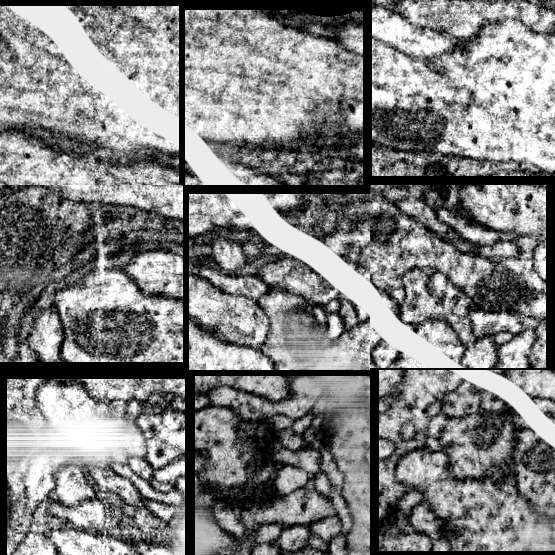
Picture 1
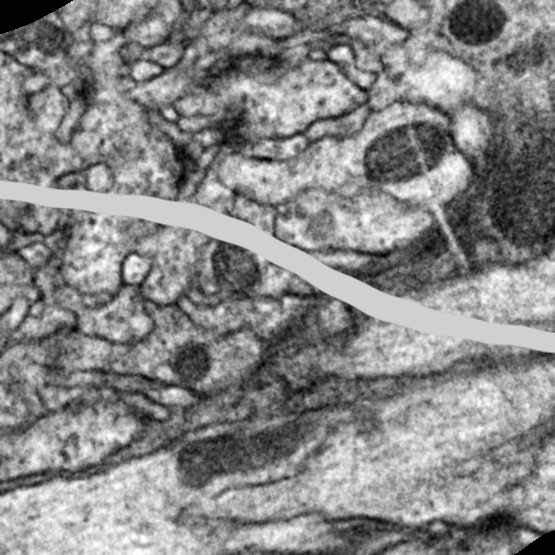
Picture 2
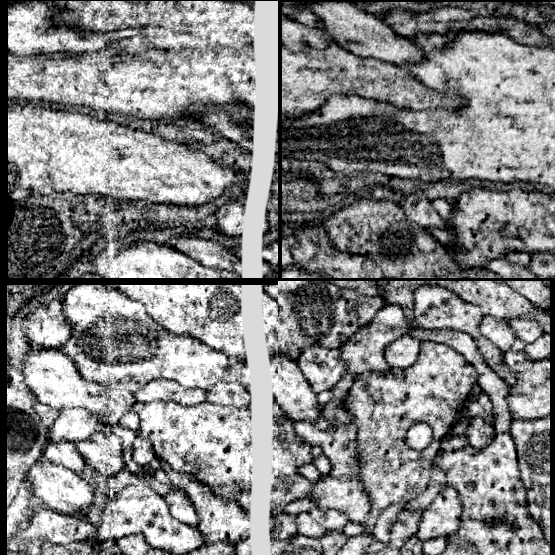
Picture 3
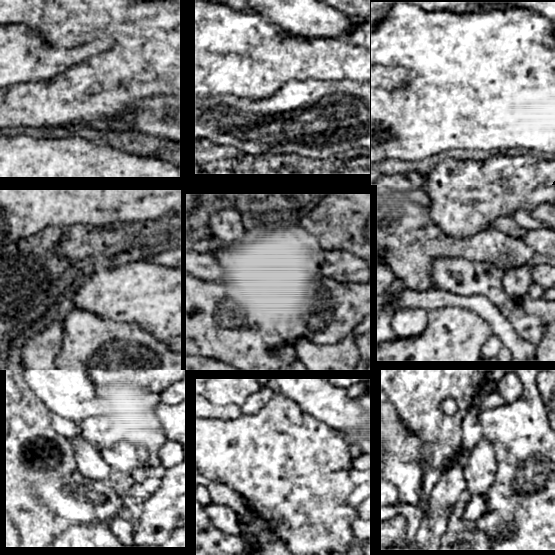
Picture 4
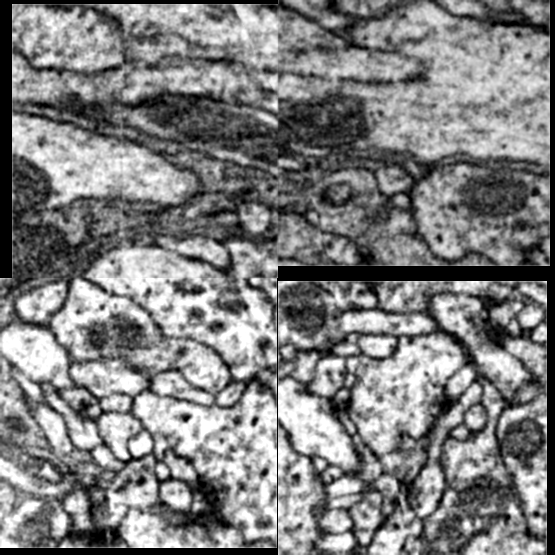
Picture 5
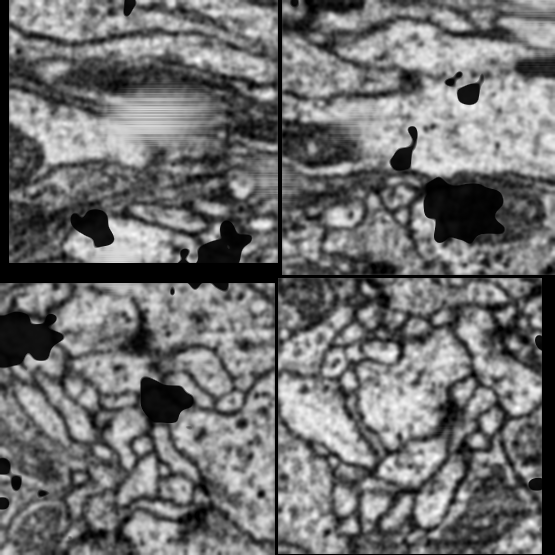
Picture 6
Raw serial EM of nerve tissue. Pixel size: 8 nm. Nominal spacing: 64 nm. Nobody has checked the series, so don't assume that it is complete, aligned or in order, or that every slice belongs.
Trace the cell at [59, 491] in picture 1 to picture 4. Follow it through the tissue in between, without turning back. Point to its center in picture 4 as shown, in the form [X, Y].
[91, 465]

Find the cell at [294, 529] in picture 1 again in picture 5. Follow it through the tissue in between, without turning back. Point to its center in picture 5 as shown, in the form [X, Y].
[340, 544]

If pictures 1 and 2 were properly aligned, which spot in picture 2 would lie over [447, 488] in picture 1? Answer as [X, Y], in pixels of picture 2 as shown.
[45, 143]

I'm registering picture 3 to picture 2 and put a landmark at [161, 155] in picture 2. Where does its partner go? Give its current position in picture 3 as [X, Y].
[349, 430]

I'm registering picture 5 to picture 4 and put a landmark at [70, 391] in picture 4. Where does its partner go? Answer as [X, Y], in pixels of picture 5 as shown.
[51, 368]

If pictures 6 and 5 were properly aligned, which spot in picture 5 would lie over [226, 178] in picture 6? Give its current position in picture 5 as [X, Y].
[241, 207]

